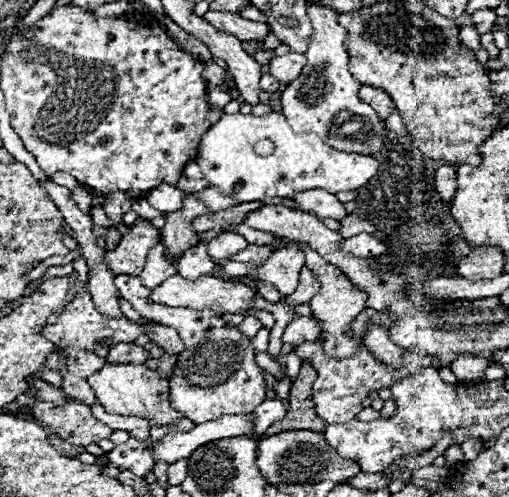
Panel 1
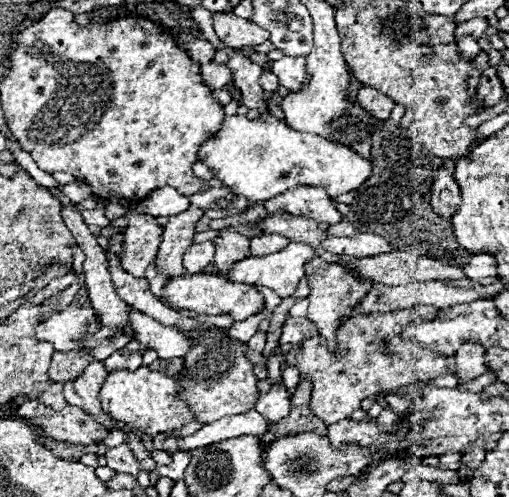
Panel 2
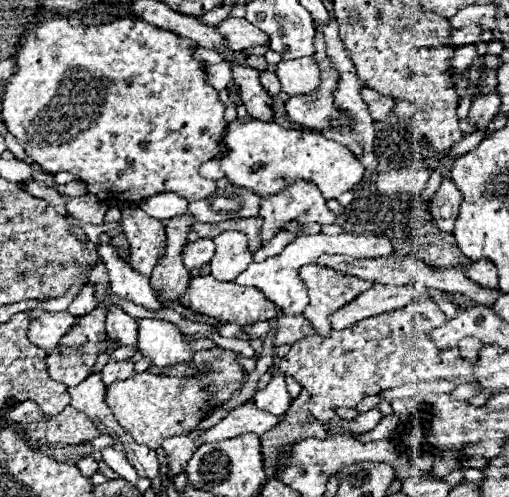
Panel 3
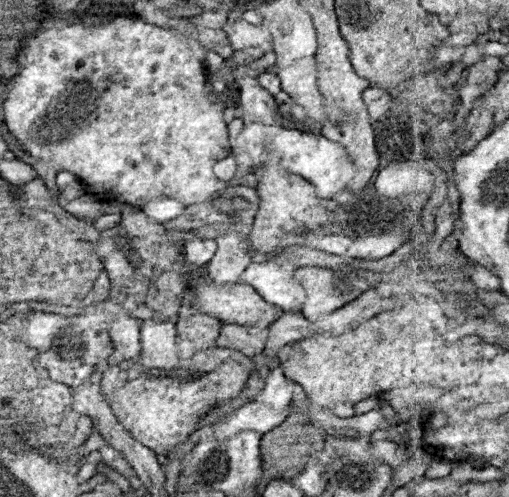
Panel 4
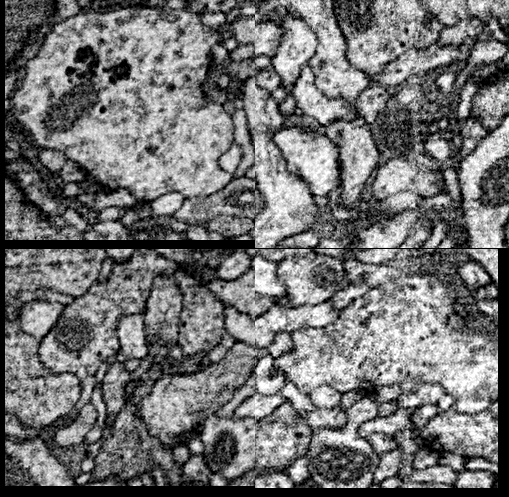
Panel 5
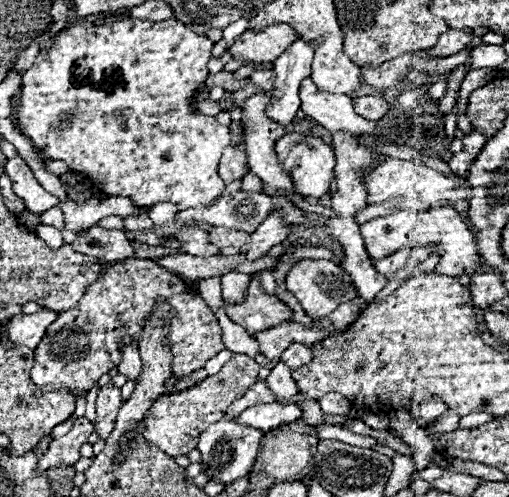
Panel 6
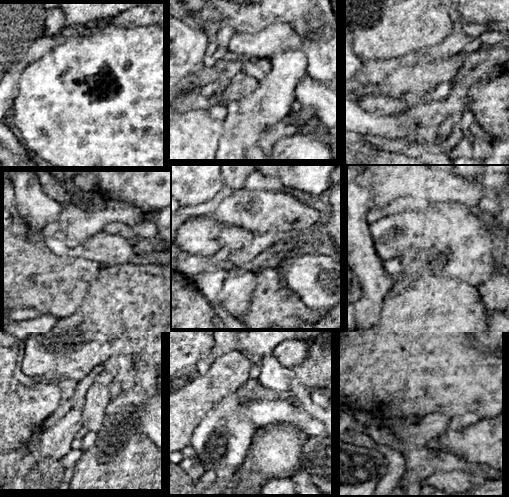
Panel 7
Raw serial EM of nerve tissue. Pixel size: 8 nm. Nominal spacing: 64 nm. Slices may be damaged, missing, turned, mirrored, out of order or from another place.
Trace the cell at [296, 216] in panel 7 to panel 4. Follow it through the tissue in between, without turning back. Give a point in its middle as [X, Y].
[237, 204]

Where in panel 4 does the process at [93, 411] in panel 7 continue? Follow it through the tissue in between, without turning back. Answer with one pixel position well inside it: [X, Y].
[114, 378]

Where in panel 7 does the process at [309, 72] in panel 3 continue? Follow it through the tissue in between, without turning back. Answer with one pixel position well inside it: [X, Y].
[433, 122]

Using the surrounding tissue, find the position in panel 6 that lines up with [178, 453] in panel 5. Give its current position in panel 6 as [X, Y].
[173, 464]

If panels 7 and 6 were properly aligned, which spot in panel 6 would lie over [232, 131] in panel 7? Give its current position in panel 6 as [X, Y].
[236, 138]

